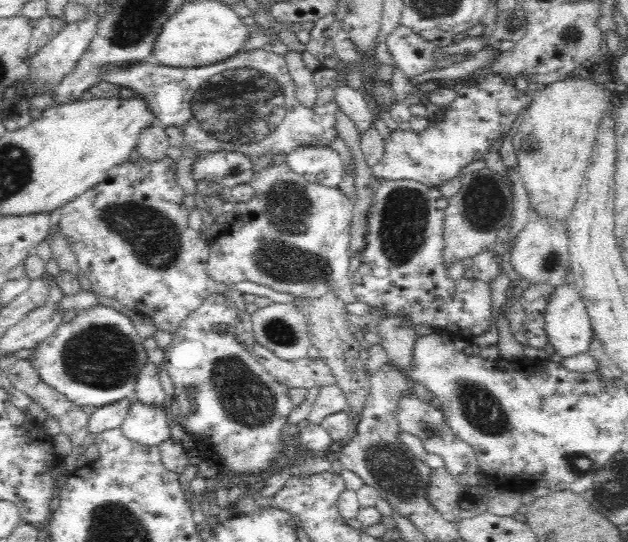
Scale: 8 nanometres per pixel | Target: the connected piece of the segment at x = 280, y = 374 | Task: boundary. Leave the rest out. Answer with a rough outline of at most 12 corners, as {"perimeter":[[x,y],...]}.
{"perimeter":[[255,343],[251,353],[289,388],[335,383],[323,359],[287,361]]}

